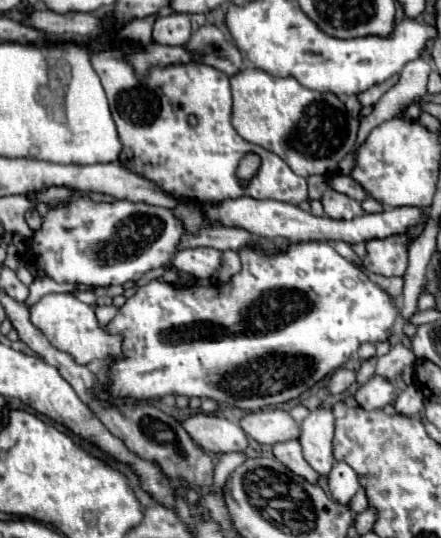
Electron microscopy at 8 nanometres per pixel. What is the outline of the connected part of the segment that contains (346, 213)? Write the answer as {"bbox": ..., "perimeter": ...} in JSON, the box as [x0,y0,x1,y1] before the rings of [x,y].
{"bbox":[323,190,363,220],"perimeter":[[[327,190],[325,196],[323,196],[323,208],[325,208],[325,214],[329,218],[335,218],[335,220],[351,220],[355,216],[363,216],[363,208],[361,208],[361,202],[341,194],[341,192],[335,192],[335,190]]]}

